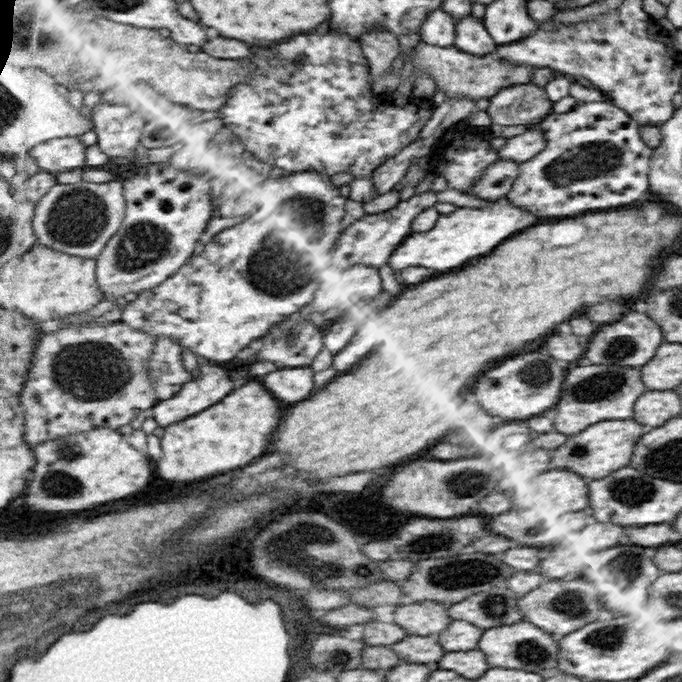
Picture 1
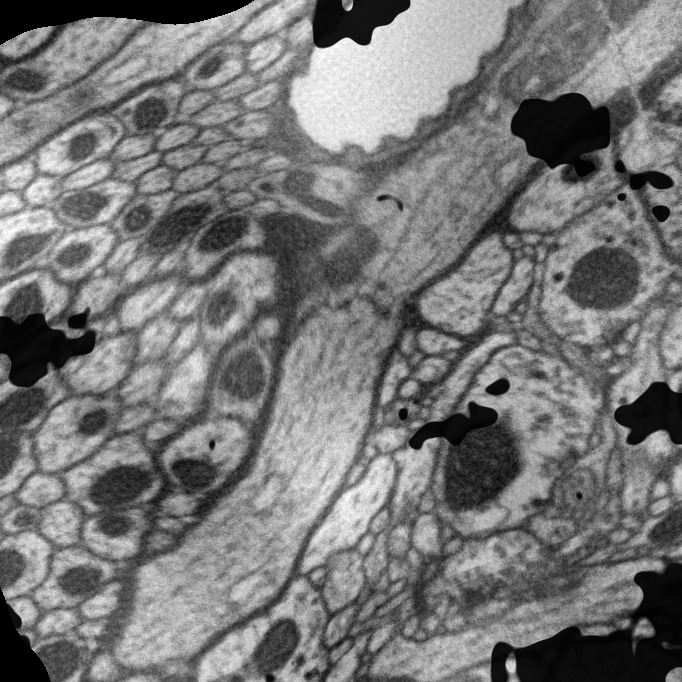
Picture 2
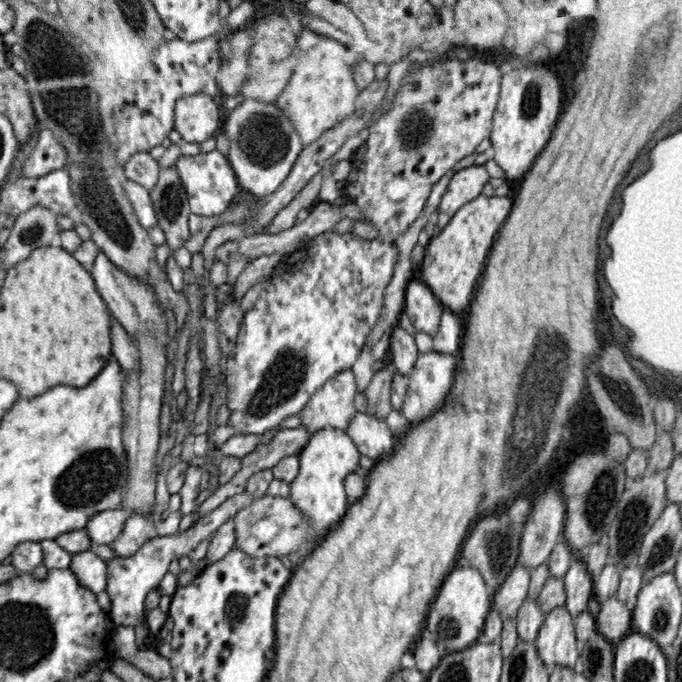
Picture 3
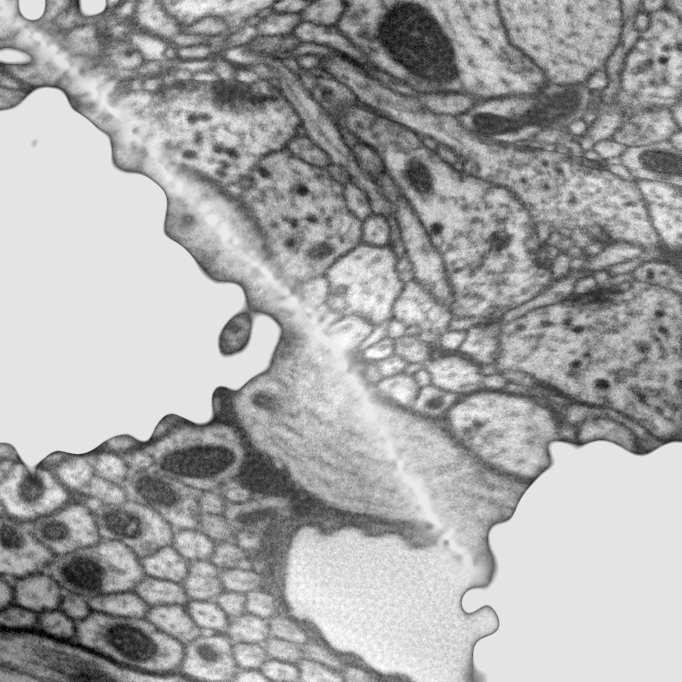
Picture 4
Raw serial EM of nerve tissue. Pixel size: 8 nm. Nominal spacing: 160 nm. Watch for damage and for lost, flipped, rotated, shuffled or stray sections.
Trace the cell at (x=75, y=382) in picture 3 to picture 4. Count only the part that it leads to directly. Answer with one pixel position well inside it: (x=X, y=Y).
(x=563, y=22)

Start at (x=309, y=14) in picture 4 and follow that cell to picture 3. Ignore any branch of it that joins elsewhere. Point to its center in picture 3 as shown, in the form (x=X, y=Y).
(x=106, y=529)

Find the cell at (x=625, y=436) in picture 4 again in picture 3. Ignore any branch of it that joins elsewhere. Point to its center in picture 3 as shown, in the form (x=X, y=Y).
(x=466, y=186)

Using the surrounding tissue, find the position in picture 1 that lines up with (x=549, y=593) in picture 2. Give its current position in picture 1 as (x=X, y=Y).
(x=282, y=98)

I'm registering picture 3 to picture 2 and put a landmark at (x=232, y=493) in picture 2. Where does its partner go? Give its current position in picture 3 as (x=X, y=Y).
(x=415, y=599)

